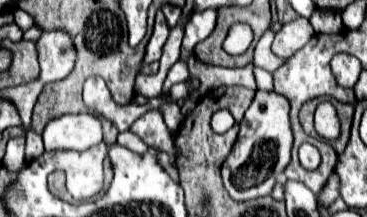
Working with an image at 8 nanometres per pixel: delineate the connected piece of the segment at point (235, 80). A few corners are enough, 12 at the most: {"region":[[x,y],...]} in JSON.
{"region":[[194,55],[185,63],[199,88],[198,101],[221,86],[257,89],[253,63],[227,68],[203,63]]}

